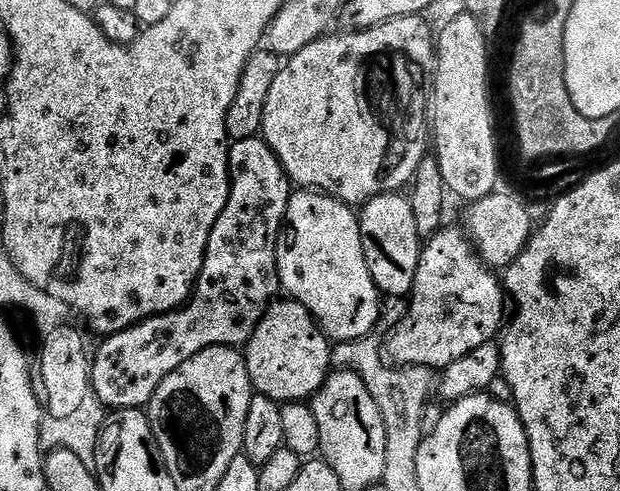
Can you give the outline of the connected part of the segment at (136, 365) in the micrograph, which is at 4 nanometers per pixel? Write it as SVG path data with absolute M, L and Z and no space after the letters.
M260 136L231 143L228 169L232 171L230 196L222 216L218 216L218 224L214 224L214 232L210 232L206 260L202 264L202 272L196 281L192 297L178 310L159 314L122 332L107 335L101 341L104 343L97 348L96 354L94 352L91 359L92 390L105 408L139 410L147 407L154 392L158 392L158 384L162 384L162 380L166 380L170 372L182 368L182 364L186 364L190 356L198 356L198 352L211 346L247 347L262 316L281 293L276 250L280 246L282 231L286 225L284 217L288 211L288 202L294 193L290 179L284 172L280 157Z

